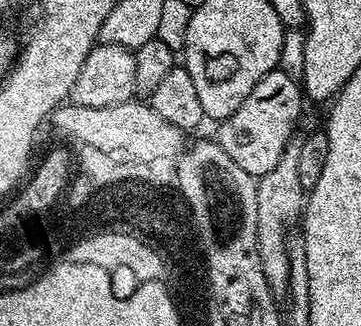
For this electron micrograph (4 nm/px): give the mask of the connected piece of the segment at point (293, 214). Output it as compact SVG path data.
M293 140L284 149L282 160L274 164L271 172L266 172L256 183L258 192L258 256L262 260L262 272L270 284L273 295L284 296L288 293L290 280L290 241L288 229L292 221L301 217L306 201L306 187L298 176L298 152L300 142Z

